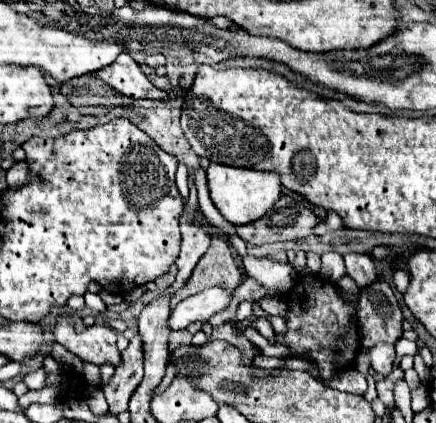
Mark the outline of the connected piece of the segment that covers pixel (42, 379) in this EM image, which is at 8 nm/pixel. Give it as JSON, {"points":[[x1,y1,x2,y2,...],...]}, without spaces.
{"points":[[37,369,37,371,31,371,23,377,25,385,29,389,43,389,43,385,47,383,47,371,45,369]]}

